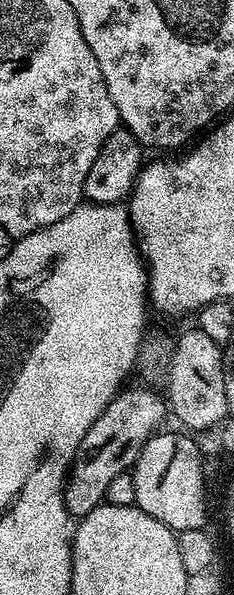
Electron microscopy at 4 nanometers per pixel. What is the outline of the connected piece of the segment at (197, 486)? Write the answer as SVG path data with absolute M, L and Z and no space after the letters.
M181 430L165 431L158 431L143 446L131 469L136 507L151 514L151 518L163 522L163 526L175 534L183 530L205 528L205 468L201 465L202 452L192 435Z

